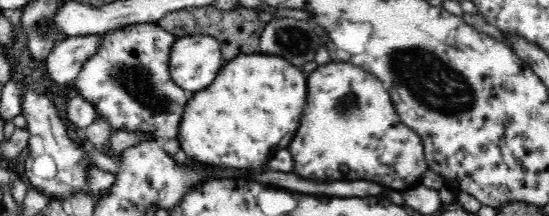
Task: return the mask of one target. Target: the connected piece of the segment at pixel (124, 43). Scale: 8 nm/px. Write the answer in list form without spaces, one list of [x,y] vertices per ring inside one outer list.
[[[157,23],[130,24],[117,27],[104,33],[99,52],[85,61],[83,70],[73,86],[83,98],[95,107],[97,117],[106,118],[113,130],[150,130],[157,140],[175,139],[181,118],[189,100],[189,94],[183,91],[169,75],[169,54],[177,38],[165,31]]]

